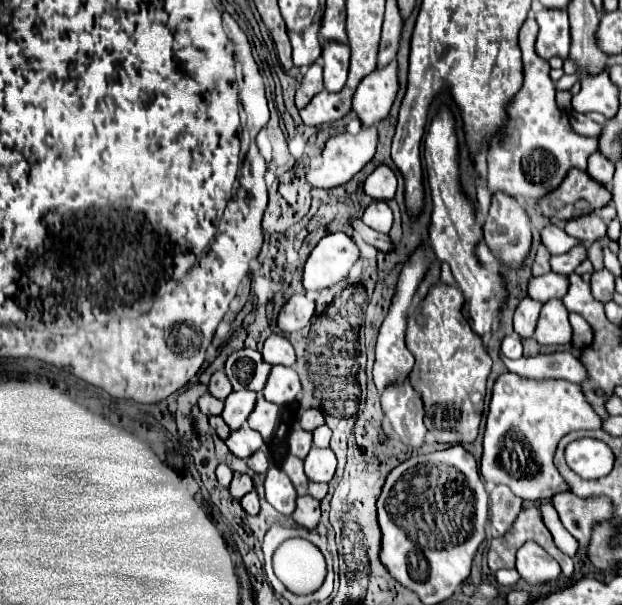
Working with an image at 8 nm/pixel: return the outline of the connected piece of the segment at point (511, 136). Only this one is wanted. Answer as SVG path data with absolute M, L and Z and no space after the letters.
M526 19L520 29L520 49L524 61L524 85L508 105L508 127L502 135L492 139L488 149L488 191L490 195L508 193L522 201L522 205L536 207L538 201L550 191L558 189L566 173L572 167L584 169L588 157L598 149L598 139L582 137L572 131L568 115L558 109L554 99L554 83L550 79L550 65L536 55L534 43L538 35L538 23Z

